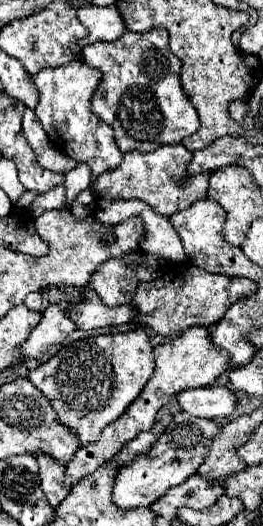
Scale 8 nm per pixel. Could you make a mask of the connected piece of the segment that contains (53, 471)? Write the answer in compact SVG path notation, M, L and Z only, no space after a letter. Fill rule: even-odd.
M35 455L39 467L41 467L41 489L45 491L49 503L57 507L69 493L67 487L63 487L63 473L65 465L53 461L47 455Z

